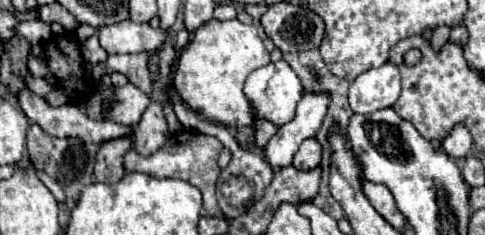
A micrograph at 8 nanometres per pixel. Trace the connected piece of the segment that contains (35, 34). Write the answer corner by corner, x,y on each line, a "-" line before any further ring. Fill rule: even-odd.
34,19
30,21
25,21
16,29
18,35
26,37
32,45
42,41
42,39
48,39
50,37
50,29
46,23
42,23
40,19

